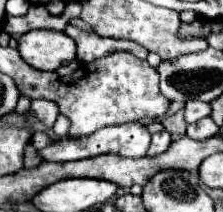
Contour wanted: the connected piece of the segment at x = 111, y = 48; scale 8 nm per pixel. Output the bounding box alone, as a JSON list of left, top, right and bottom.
[65,24,147,62]

